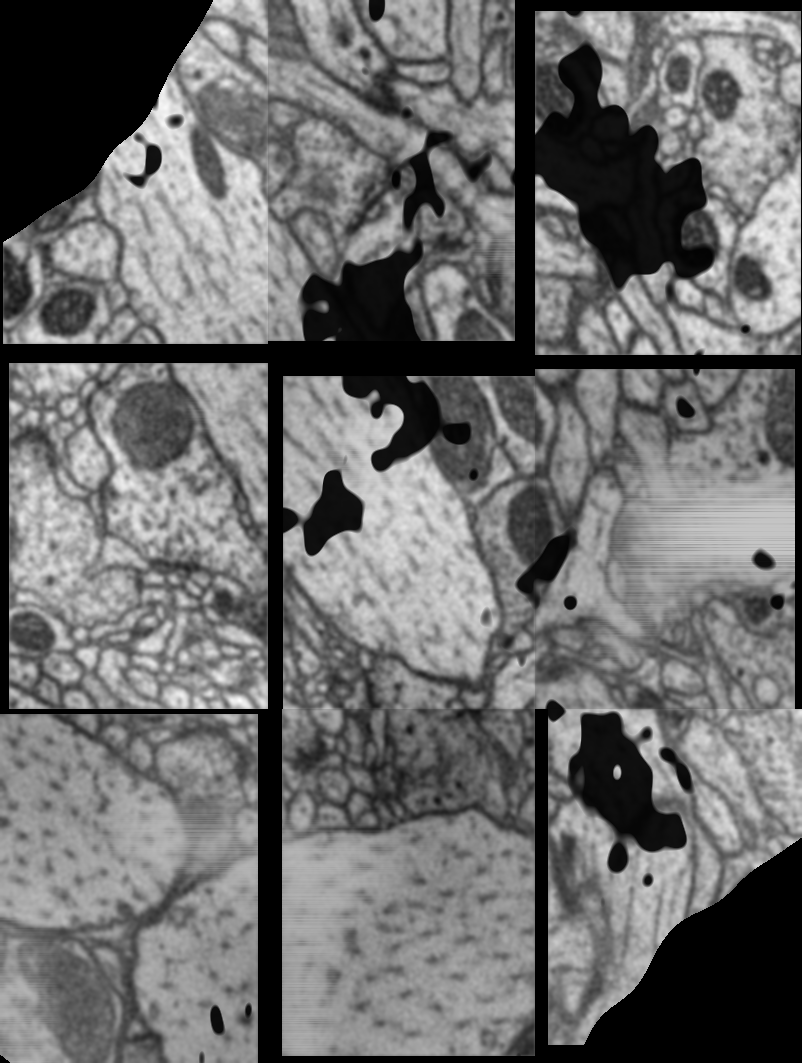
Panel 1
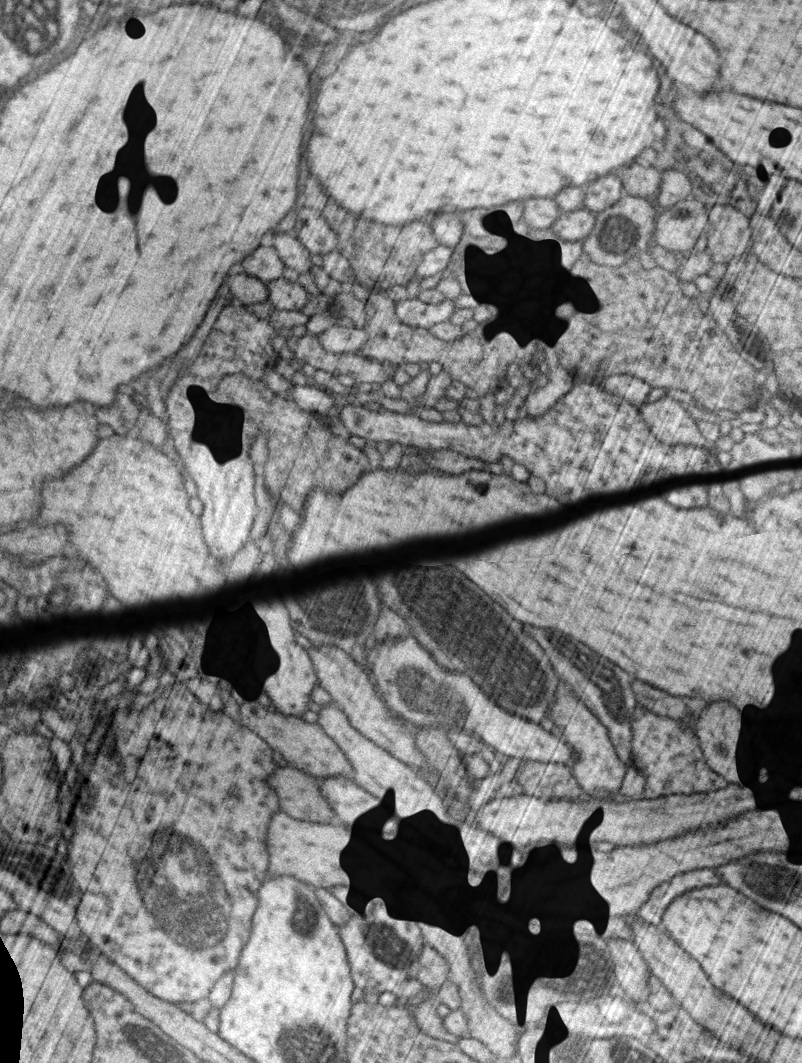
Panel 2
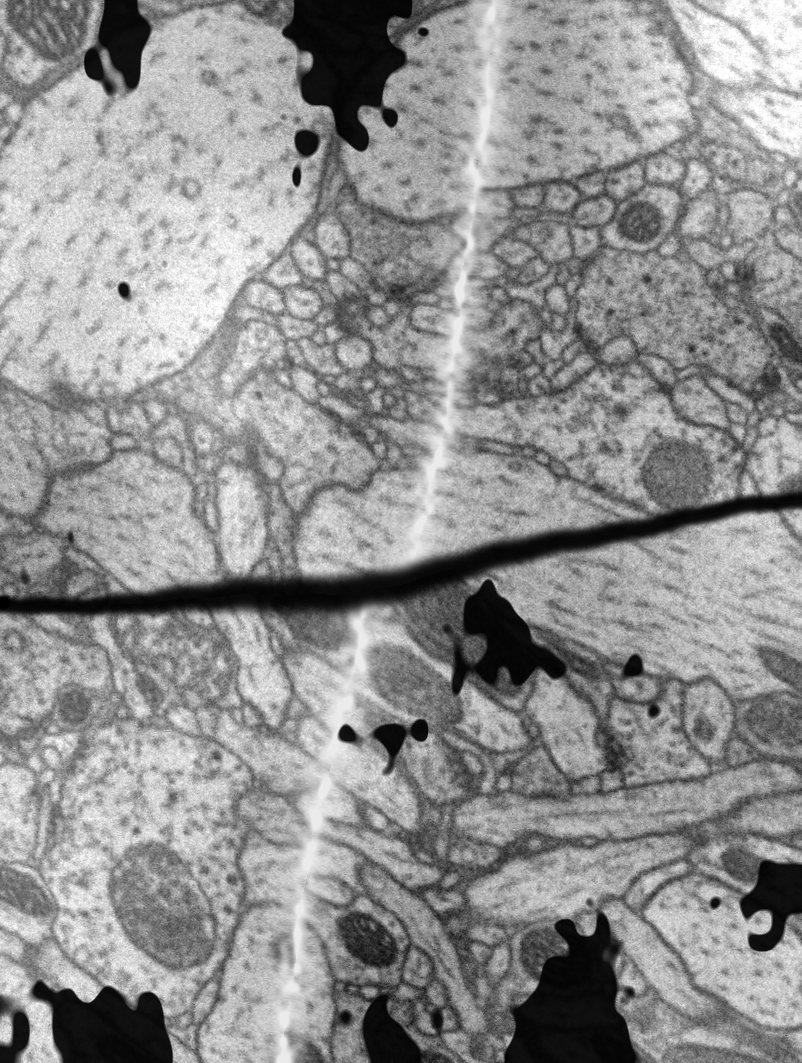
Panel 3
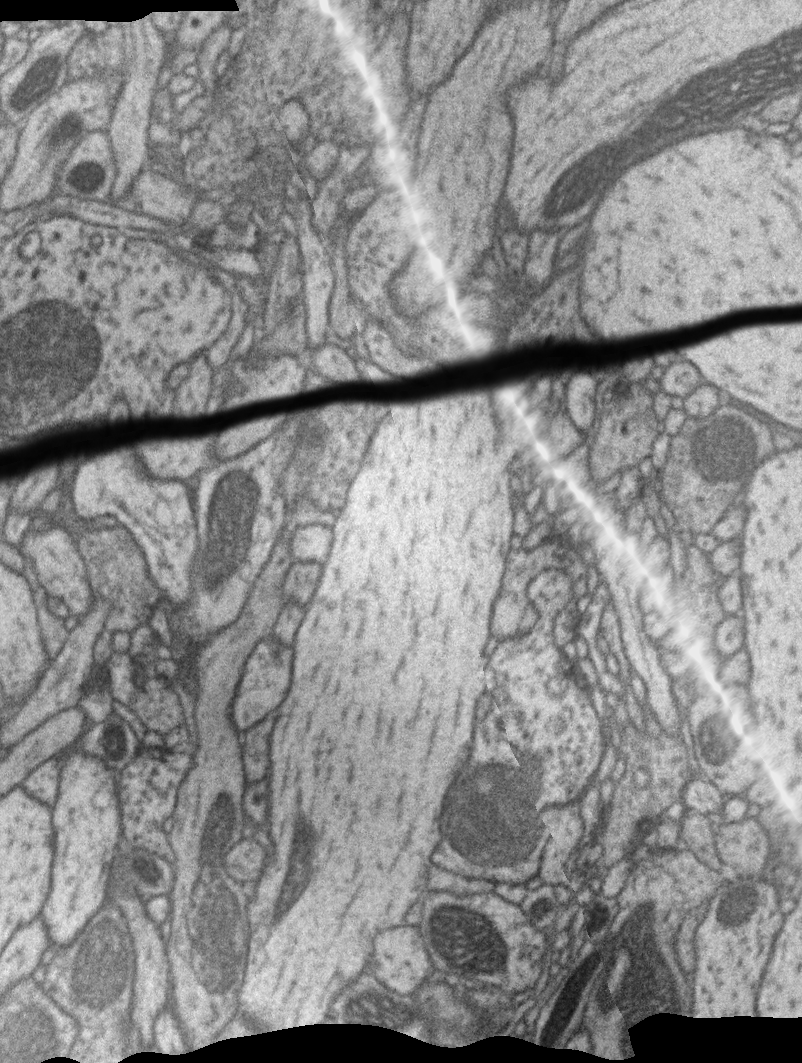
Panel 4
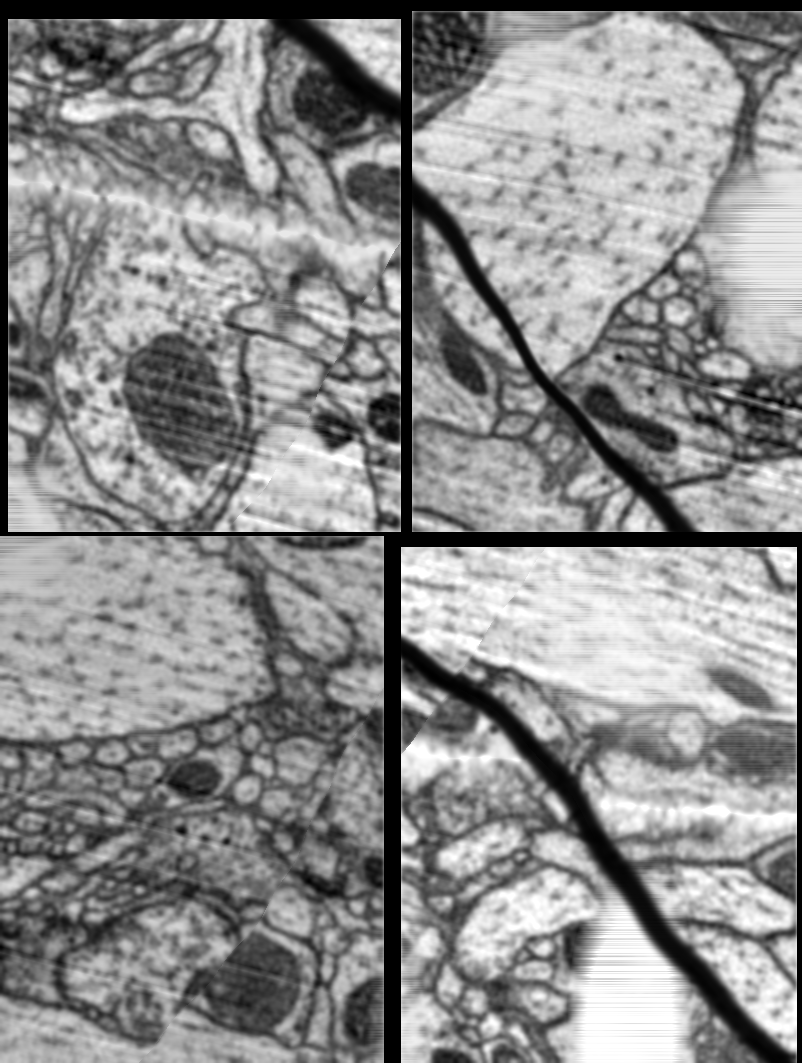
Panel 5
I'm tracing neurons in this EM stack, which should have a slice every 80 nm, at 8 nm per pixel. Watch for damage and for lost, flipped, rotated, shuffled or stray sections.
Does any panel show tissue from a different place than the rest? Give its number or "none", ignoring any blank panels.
none

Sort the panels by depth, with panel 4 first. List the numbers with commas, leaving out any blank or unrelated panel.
4, 5, 1, 3, 2

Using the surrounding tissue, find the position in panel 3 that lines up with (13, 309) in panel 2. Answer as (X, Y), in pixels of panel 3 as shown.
(31, 319)

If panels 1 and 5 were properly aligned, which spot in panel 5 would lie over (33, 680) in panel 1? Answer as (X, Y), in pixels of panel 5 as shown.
(161, 741)

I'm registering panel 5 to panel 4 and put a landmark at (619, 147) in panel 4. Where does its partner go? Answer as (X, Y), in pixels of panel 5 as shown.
(429, 304)

